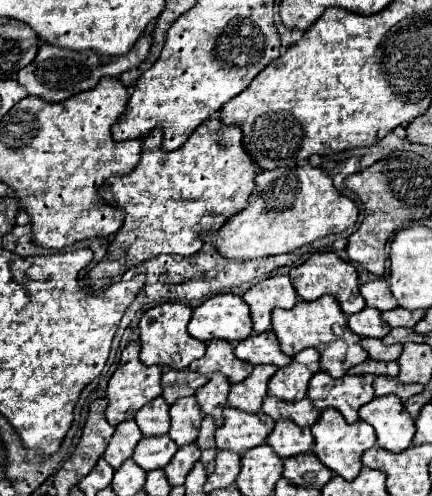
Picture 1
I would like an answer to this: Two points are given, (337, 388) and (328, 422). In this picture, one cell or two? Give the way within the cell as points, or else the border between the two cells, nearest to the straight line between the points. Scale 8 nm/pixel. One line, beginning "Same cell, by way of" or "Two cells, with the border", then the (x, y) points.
Two cells, with the border (321, 411), (327, 408), (335, 408), (349, 424), (354, 424), (360, 419)

